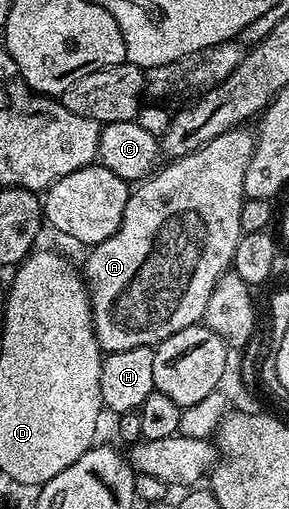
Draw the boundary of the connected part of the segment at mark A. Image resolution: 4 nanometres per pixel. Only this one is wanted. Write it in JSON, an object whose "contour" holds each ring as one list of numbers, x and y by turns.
{"contour":[[247,127,230,129,197,151,168,160,164,169,162,166,131,189,121,225,109,239,90,246,88,253,91,254,81,265,87,292,91,294,95,338,104,354,129,351,142,345,154,347,169,339,169,335,202,322,209,295,213,295,213,287,220,277,232,268,237,243,244,234,241,207,245,200,245,167,249,167,254,150,255,133,252,130]]}

